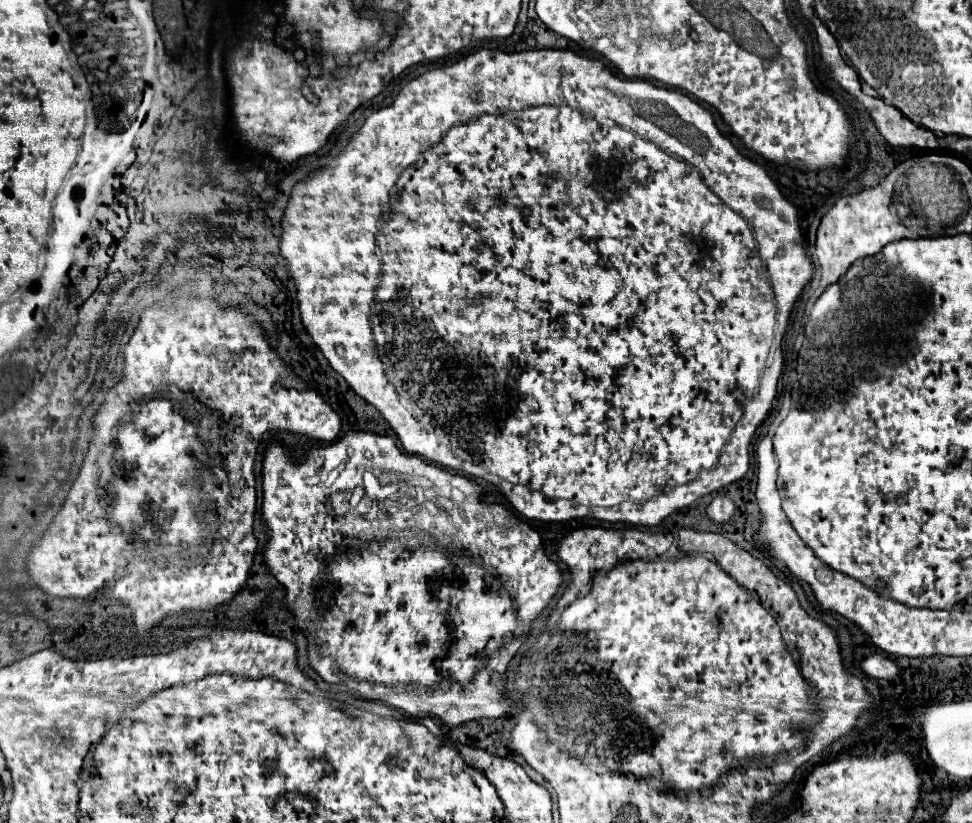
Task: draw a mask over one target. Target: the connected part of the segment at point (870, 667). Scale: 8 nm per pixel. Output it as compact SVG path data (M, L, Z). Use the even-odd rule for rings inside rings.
M872 654L862 662L862 670L864 674L868 674L870 678L884 678L884 680L892 680L896 676L900 676L900 666L882 656L882 654Z

